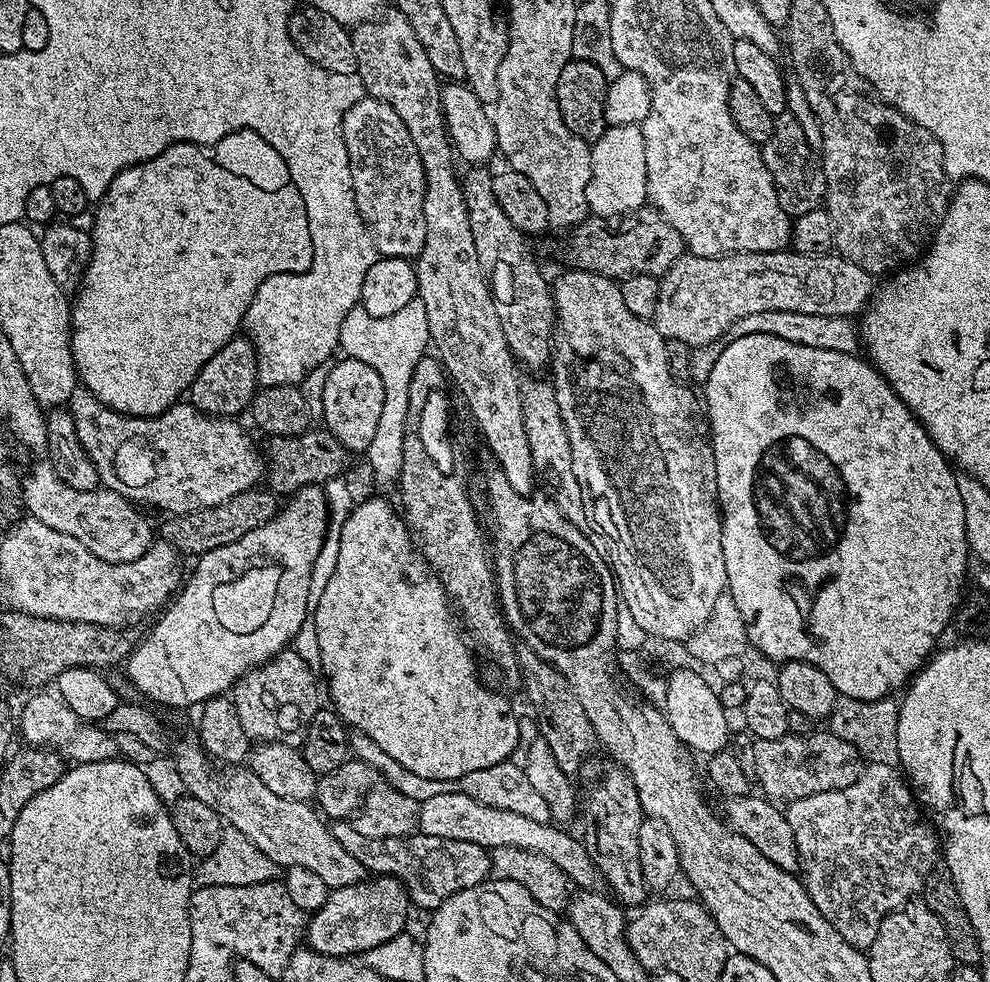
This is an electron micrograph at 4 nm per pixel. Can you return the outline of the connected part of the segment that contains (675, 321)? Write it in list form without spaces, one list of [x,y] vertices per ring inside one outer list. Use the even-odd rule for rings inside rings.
[[[781,250],[778,252],[729,252],[723,256],[693,256],[685,254],[670,266],[670,270],[659,277],[660,289],[658,290],[658,310],[654,317],[656,329],[664,335],[665,340],[678,339],[686,342],[692,350],[697,348],[708,348],[719,338],[720,335],[731,333],[732,328],[742,318],[750,314],[762,314],[763,312],[793,312],[794,314],[822,314],[823,316],[846,316],[849,318],[863,313],[868,307],[874,295],[874,277],[862,266],[854,266],[854,262],[843,260],[839,254],[829,254],[826,256],[807,256],[795,250]]]

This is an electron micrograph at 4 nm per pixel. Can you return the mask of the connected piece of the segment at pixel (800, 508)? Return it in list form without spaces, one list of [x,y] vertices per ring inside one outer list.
[[[759,332],[759,333],[758,333],[758,334],[746,334],[746,335],[745,335],[745,336],[737,336],[737,337],[735,337],[735,338],[732,338],[732,339],[729,339],[729,341],[730,341],[730,342],[729,342],[729,344],[728,344],[728,345],[726,345],[726,346],[725,346],[725,348],[724,348],[724,349],[722,349],[722,350],[721,350],[721,352],[720,352],[720,353],[718,353],[718,354],[717,354],[717,353],[715,353],[715,356],[714,356],[714,370],[710,370],[710,378],[709,378],[709,379],[708,379],[708,380],[707,380],[707,381],[706,381],[706,383],[705,383],[705,384],[704,384],[704,385],[703,385],[703,388],[704,388],[704,396],[705,396],[705,397],[704,397],[704,396],[703,396],[703,399],[704,399],[704,400],[705,400],[705,401],[706,401],[706,415],[707,415],[707,418],[708,418],[708,427],[709,427],[709,429],[710,429],[710,435],[711,435],[711,437],[712,437],[712,449],[713,449],[713,450],[714,450],[714,466],[715,466],[715,467],[716,467],[716,469],[717,469],[717,470],[718,470],[718,494],[719,494],[719,495],[720,495],[720,499],[719,499],[719,501],[720,501],[720,510],[721,510],[721,513],[722,513],[722,554],[723,554],[723,555],[724,555],[724,557],[725,557],[725,558],[726,558],[726,578],[727,578],[727,579],[728,579],[728,587],[727,587],[727,589],[726,589],[726,590],[727,590],[727,592],[729,592],[729,593],[730,593],[730,594],[731,594],[731,596],[732,596],[732,597],[733,597],[733,598],[734,598],[734,603],[736,603],[736,604],[737,604],[737,605],[738,605],[738,610],[739,610],[739,612],[741,612],[741,614],[742,614],[742,618],[743,618],[743,619],[744,619],[744,620],[745,620],[745,622],[746,622],[746,623],[747,623],[747,624],[748,624],[748,643],[749,643],[749,645],[751,645],[751,647],[752,647],[752,648],[753,648],[753,649],[755,649],[755,648],[757,648],[757,650],[758,650],[758,651],[760,651],[760,652],[761,652],[761,654],[762,654],[762,655],[764,655],[764,656],[769,656],[769,658],[770,658],[770,659],[772,659],[772,660],[776,660],[776,661],[775,661],[775,662],[783,662],[783,661],[785,661],[785,660],[797,660],[797,661],[798,661],[798,662],[810,662],[810,666],[818,666],[818,670],[822,670],[822,674],[826,674],[826,678],[830,678],[830,682],[834,682],[834,686],[835,686],[835,687],[836,687],[836,690],[837,690],[837,693],[839,693],[839,695],[840,695],[840,696],[849,696],[849,697],[850,697],[850,698],[858,698],[858,699],[859,699],[859,700],[883,700],[883,699],[885,699],[885,698],[888,698],[888,697],[891,697],[891,696],[892,696],[892,695],[893,695],[893,694],[896,694],[896,693],[892,693],[892,692],[896,692],[896,691],[898,691],[898,692],[897,692],[897,693],[899,693],[899,692],[900,692],[900,691],[901,691],[901,689],[903,689],[903,688],[904,688],[904,687],[905,687],[905,685],[907,685],[907,684],[908,684],[908,683],[909,683],[909,681],[911,681],[911,679],[912,679],[912,677],[913,677],[913,676],[915,676],[915,675],[916,675],[916,673],[917,673],[917,672],[919,672],[919,671],[920,671],[920,669],[921,669],[921,668],[923,668],[923,667],[924,667],[924,665],[925,665],[925,664],[927,664],[927,662],[928,662],[928,658],[929,658],[929,656],[931,656],[931,655],[932,655],[932,653],[933,653],[933,652],[935,652],[935,651],[937,651],[937,648],[938,648],[938,645],[939,645],[939,644],[940,644],[940,643],[941,643],[941,641],[940,641],[940,642],[939,642],[939,640],[940,640],[940,635],[942,635],[942,634],[943,634],[943,632],[944,632],[944,631],[946,631],[946,630],[947,630],[947,628],[948,628],[948,623],[950,623],[950,622],[951,622],[951,620],[954,620],[954,617],[955,617],[955,616],[956,616],[956,615],[957,615],[957,612],[958,612],[958,609],[959,609],[959,607],[960,607],[960,605],[961,605],[961,603],[962,603],[962,593],[963,593],[963,592],[964,592],[964,591],[965,591],[965,588],[964,588],[964,575],[966,575],[966,574],[967,574],[967,572],[968,572],[968,558],[969,558],[969,559],[970,559],[970,549],[969,549],[969,544],[968,544],[968,540],[967,540],[967,534],[966,534],[966,519],[965,519],[965,511],[964,511],[964,510],[962,510],[962,494],[958,494],[958,482],[957,482],[957,481],[956,481],[956,478],[957,478],[957,473],[956,473],[956,472],[955,472],[955,471],[954,471],[954,468],[953,468],[953,465],[952,465],[952,464],[951,464],[951,463],[950,463],[950,461],[949,461],[949,459],[948,459],[948,457],[946,457],[946,456],[943,456],[943,454],[942,454],[942,453],[940,453],[940,452],[939,452],[939,450],[938,450],[938,449],[936,449],[936,447],[935,447],[935,446],[934,446],[934,442],[933,442],[933,441],[932,441],[932,440],[931,440],[931,438],[929,438],[929,437],[928,437],[928,432],[927,432],[927,430],[926,430],[926,429],[925,429],[925,428],[924,428],[924,427],[922,427],[922,426],[921,426],[921,425],[920,425],[920,421],[919,421],[919,420],[917,420],[917,418],[916,418],[916,415],[915,415],[915,414],[913,414],[913,412],[911,412],[911,410],[909,410],[909,408],[907,408],[907,407],[906,407],[906,406],[905,406],[905,405],[904,405],[904,403],[903,403],[903,402],[902,402],[902,398],[898,398],[898,394],[894,394],[894,390],[893,390],[893,389],[892,389],[892,388],[891,388],[891,386],[889,386],[889,385],[888,385],[888,383],[887,383],[887,382],[886,382],[886,378],[885,378],[885,377],[884,377],[884,375],[883,375],[883,374],[881,374],[881,373],[880,373],[880,371],[879,371],[879,370],[878,370],[878,369],[877,369],[877,368],[874,368],[874,367],[872,367],[872,365],[871,365],[871,363],[869,363],[869,361],[868,361],[868,360],[867,360],[867,359],[864,359],[864,358],[861,358],[861,357],[860,357],[860,356],[859,356],[859,355],[856,355],[856,354],[853,354],[853,353],[850,353],[850,352],[835,352],[835,351],[834,351],[834,350],[818,350],[818,346],[802,346],[802,345],[801,345],[801,344],[795,344],[795,342],[793,342],[793,341],[792,341],[792,340],[787,340],[787,339],[786,339],[786,338],[778,338],[778,337],[777,337],[777,336],[775,336],[775,335],[774,335],[774,334],[766,334],[766,333],[765,333],[765,332]]]

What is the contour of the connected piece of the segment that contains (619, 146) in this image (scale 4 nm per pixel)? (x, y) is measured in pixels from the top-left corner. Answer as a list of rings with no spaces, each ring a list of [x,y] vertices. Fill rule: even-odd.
[[[639,124],[614,125],[605,128],[602,138],[591,145],[590,186],[586,186],[588,210],[594,216],[621,216],[648,204],[646,190],[646,142]]]

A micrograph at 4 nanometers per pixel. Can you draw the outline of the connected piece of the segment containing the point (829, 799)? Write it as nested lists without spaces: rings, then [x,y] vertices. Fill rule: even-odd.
[[[873,763],[860,773],[858,782],[842,790],[810,794],[787,805],[790,830],[794,830],[796,848],[800,851],[804,889],[810,894],[814,906],[818,906],[822,918],[826,918],[826,922],[830,922],[830,926],[834,926],[834,930],[855,948],[866,950],[870,947],[874,938],[878,938],[878,926],[882,926],[884,919],[894,909],[909,903],[915,892],[916,895],[923,893],[926,878],[938,862],[937,833],[927,819],[924,821],[920,817],[919,811],[917,797],[901,769]]]

